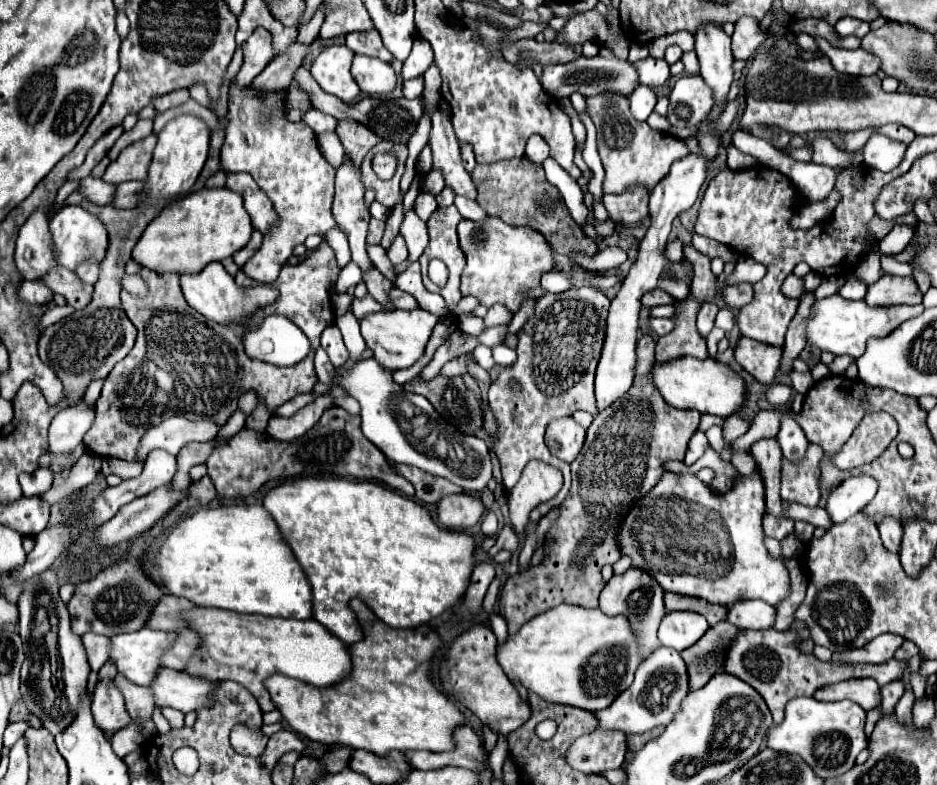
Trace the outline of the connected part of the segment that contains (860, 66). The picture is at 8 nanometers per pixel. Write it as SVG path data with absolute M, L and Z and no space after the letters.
M816 38L820 50L832 60L834 68L840 74L850 74L850 76L874 76L880 70L880 60L878 56L872 56L868 52L858 50L844 50L844 48L834 48L830 46L824 38Z

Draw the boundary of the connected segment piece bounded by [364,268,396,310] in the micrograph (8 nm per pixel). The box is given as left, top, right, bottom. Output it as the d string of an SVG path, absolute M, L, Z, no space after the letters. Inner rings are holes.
M372 268L366 276L364 276L364 284L368 286L368 294L378 300L386 310L396 310L394 304L390 302L390 290L392 290L392 282L388 278L384 278L376 268Z

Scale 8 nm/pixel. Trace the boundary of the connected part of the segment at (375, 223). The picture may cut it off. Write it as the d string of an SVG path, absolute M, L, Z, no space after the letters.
M370 220L370 228L368 228L368 244L380 244L384 234L384 222L380 220Z

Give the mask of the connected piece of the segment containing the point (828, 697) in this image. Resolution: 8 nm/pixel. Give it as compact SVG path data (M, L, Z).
M856 678L838 682L832 686L822 686L814 692L816 700L822 702L836 702L836 700L852 700L860 704L864 710L872 710L878 706L878 692L880 686L872 678Z

